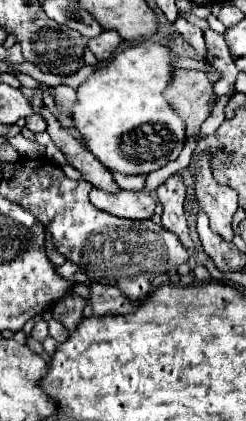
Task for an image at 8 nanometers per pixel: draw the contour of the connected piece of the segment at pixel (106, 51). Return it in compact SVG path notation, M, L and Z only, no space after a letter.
M102 30L102 34L98 38L88 40L88 50L98 58L98 62L104 62L104 60L108 60L116 52L120 42L122 42L122 38L120 38L118 32Z

